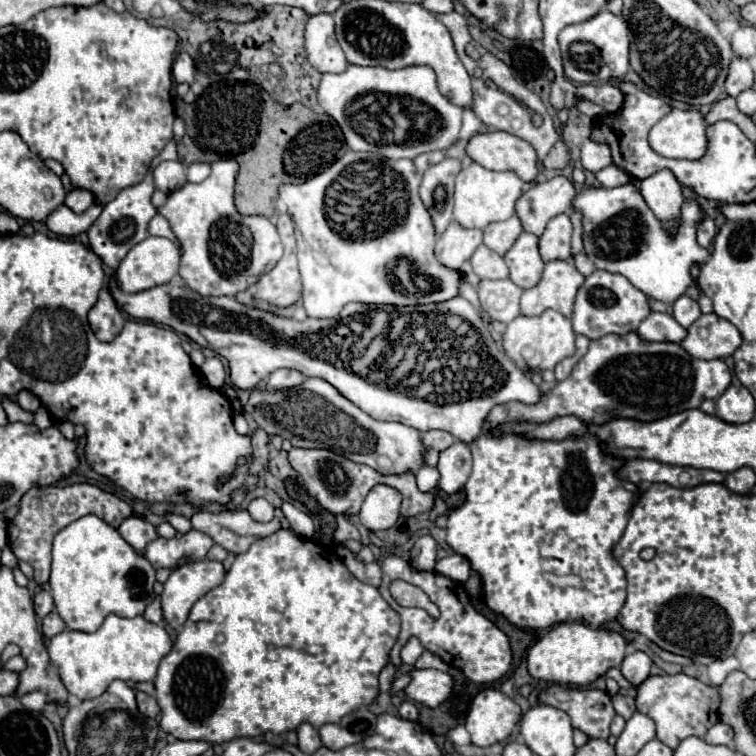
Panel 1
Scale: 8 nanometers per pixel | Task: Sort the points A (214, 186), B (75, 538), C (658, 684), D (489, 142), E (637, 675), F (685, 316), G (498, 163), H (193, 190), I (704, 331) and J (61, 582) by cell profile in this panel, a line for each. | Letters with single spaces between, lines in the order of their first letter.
A H
B J
C
D G
E
F
I

